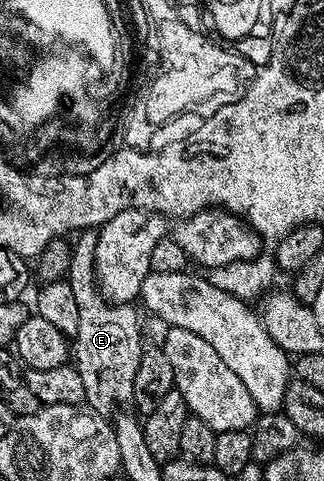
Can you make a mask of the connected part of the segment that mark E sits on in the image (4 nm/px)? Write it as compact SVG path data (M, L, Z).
M83 229L76 235L65 278L76 295L78 314L77 334L73 338L73 362L84 383L84 403L99 415L107 416L115 409L132 403L135 377L145 348L141 344L141 326L135 306L113 304L99 292L95 279L98 236L96 229Z

